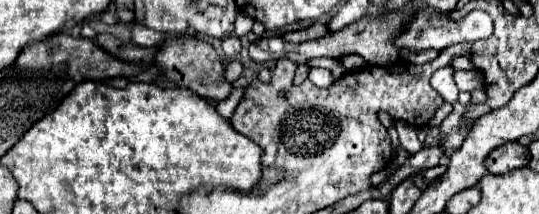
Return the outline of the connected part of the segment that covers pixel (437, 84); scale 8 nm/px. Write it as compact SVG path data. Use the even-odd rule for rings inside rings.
M442 68L442 70L436 70L434 72L434 76L432 76L432 80L430 80L430 84L432 84L432 88L434 90L438 90L438 94L444 98L444 102L448 102L448 104L456 104L456 100L458 100L458 88L456 88L456 84L454 84L454 78L452 78L452 72L454 72L454 68Z

